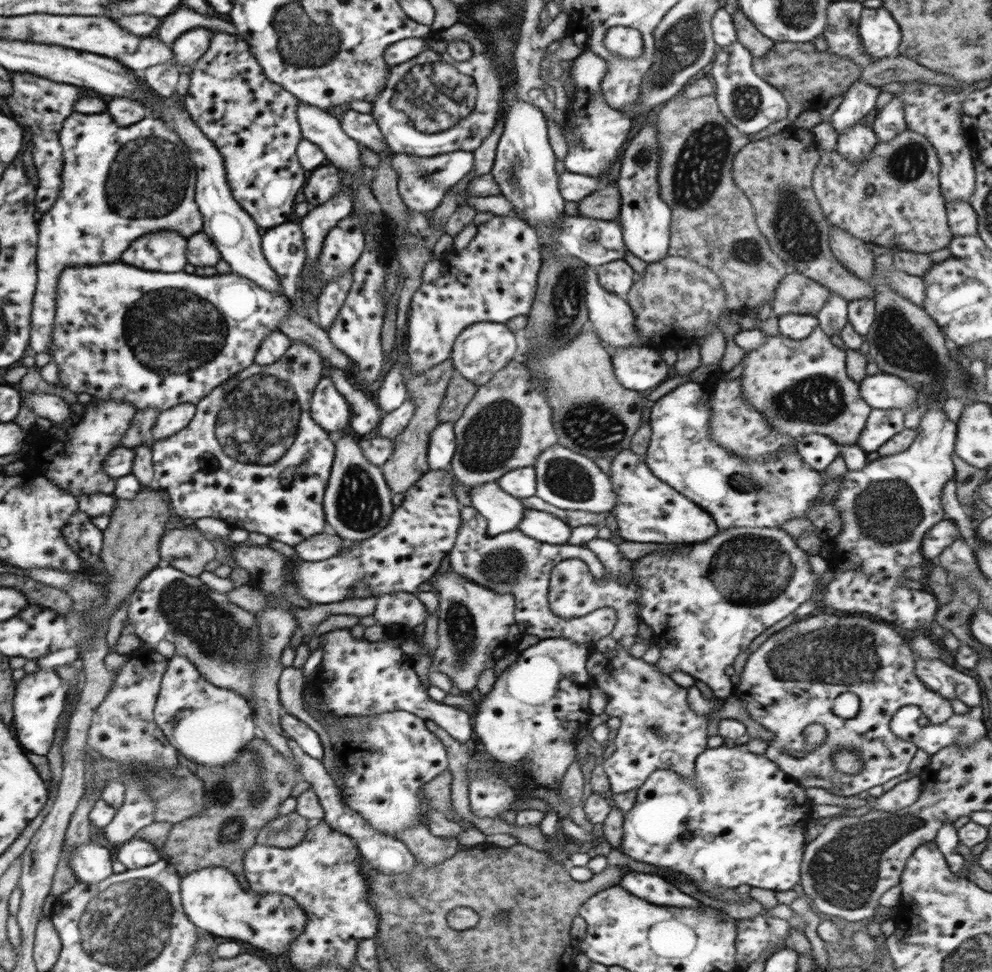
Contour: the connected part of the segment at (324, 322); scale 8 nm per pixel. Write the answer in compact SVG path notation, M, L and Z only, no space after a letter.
M353 268L342 276L329 280L318 298L317 325L325 331L334 322L338 311L342 309L353 283Z

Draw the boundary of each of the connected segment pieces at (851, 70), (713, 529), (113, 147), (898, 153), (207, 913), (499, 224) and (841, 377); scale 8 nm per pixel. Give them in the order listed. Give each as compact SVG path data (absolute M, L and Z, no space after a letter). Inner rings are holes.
M810 41L775 42L768 54L753 57L753 71L788 96L790 110L787 118L793 121L800 113L818 110L833 96L845 93L854 81L859 80L862 68L847 56L830 53L828 50L818 51Z
M627 448L613 458L611 473L611 485L617 494L617 503L609 513L616 516L617 530L630 544L704 542L718 534L717 524L714 524L715 520L710 514L687 496L656 478L647 465L646 457L642 458Z
M108 110L100 113L80 113L74 111L69 116L66 122L63 123L63 128L59 132L59 143L62 145L64 156L64 188L60 192L60 196L56 198L56 204L52 206L52 209L46 211L42 215L40 220L40 240L39 240L39 286L38 292L35 294L34 311L33 311L33 327L31 336L31 345L35 353L47 352L51 355L51 334L55 327L55 312L59 307L58 291L56 291L57 284L59 282L59 276L62 275L64 269L75 266L96 266L106 263L118 263L122 253L130 246L130 243L134 240L144 236L144 234L150 234L150 232L158 232L158 230L176 231L180 233L182 237L189 239L196 233L200 233L202 230L202 213L199 211L198 202L195 201L196 179L198 178L198 172L196 166L192 162L192 154L187 148L187 145L183 143L183 140L175 133L174 129L168 128L161 119L156 116L145 118L140 120L136 124L131 126L120 126L114 121L114 117Z
M907 128L889 141L878 140L870 158L856 164L844 159L838 151L819 149L819 154L820 161L813 175L813 190L824 216L834 227L848 232L862 242L876 242L876 248L890 242L890 251L929 253L950 245L954 234L948 225L945 201L939 184L941 164L936 149L924 135ZM868 186L874 187L872 196L865 192Z
M224 867L203 868L183 877L182 903L188 920L200 930L220 941L248 942L272 956L286 955L308 923L305 910L297 900L280 893L261 895L259 892L244 891L232 871Z
M496 215L477 230L476 238L464 250L448 249L442 255L445 265L440 276L433 282L423 282L412 296L405 343L415 373L451 358L455 338L464 328L474 323L506 323L532 310L542 258L535 230L522 220Z
M819 326L811 332L809 337L803 338L802 340L792 340L791 338L780 334L776 336L769 336L765 344L756 350L751 350L746 353L744 357L745 367L743 368L743 373L740 376L741 383L743 384L743 397L753 407L756 407L757 411L763 412L767 416L768 422L773 427L776 427L779 431L788 434L788 436L790 436L790 438L794 438L794 440L804 438L804 436L808 436L808 434L820 433L832 438L832 440L840 446L858 446L858 438L860 438L861 430L864 428L868 415L871 413L873 408L867 402L864 402L864 399L861 397L859 383L852 380L847 375L846 355L846 351L836 347L830 341L830 337Z

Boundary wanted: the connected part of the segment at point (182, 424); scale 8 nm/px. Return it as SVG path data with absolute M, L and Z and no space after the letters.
M185 402L184 404L177 404L175 407L162 411L152 427L152 440L156 442L160 441L160 439L172 437L172 435L186 428L195 415L195 410L195 404Z

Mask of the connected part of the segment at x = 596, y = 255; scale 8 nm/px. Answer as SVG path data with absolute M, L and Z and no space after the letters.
M565 213L562 219L556 223L554 240L562 246L563 251L576 258L580 258L587 265L597 268L600 265L612 262L613 260L624 259L627 248L624 245L622 228L617 221L595 220L579 215L571 216Z

